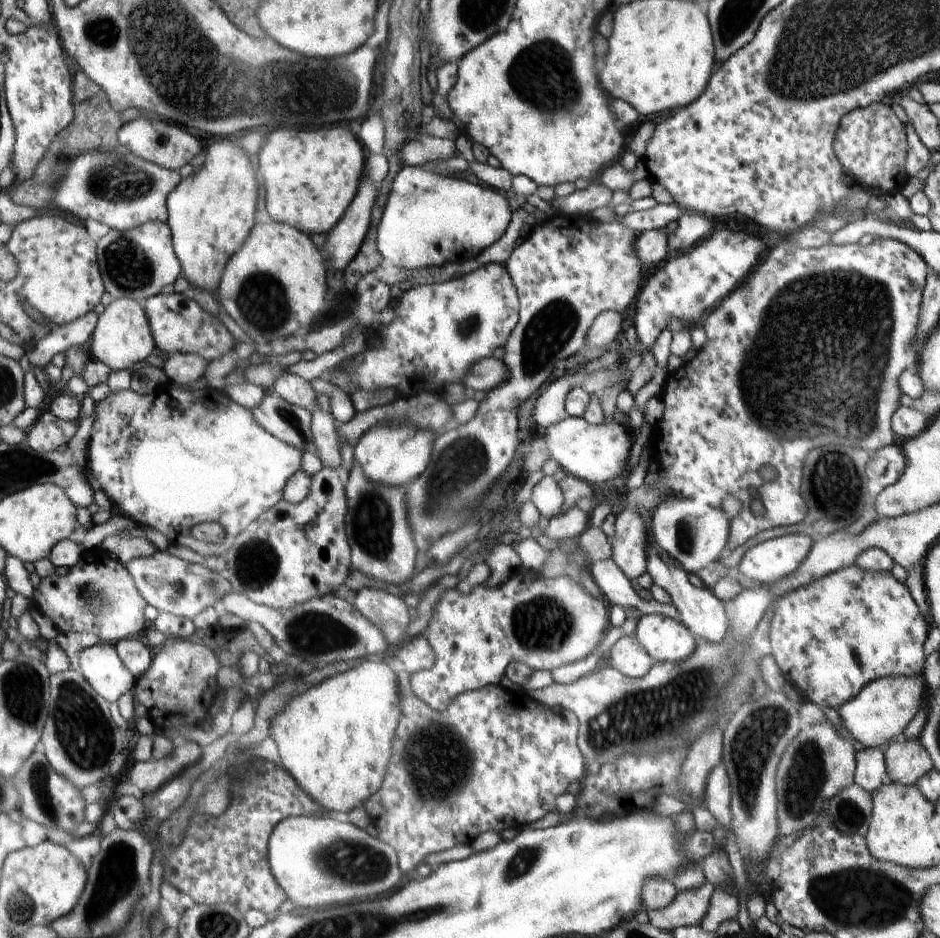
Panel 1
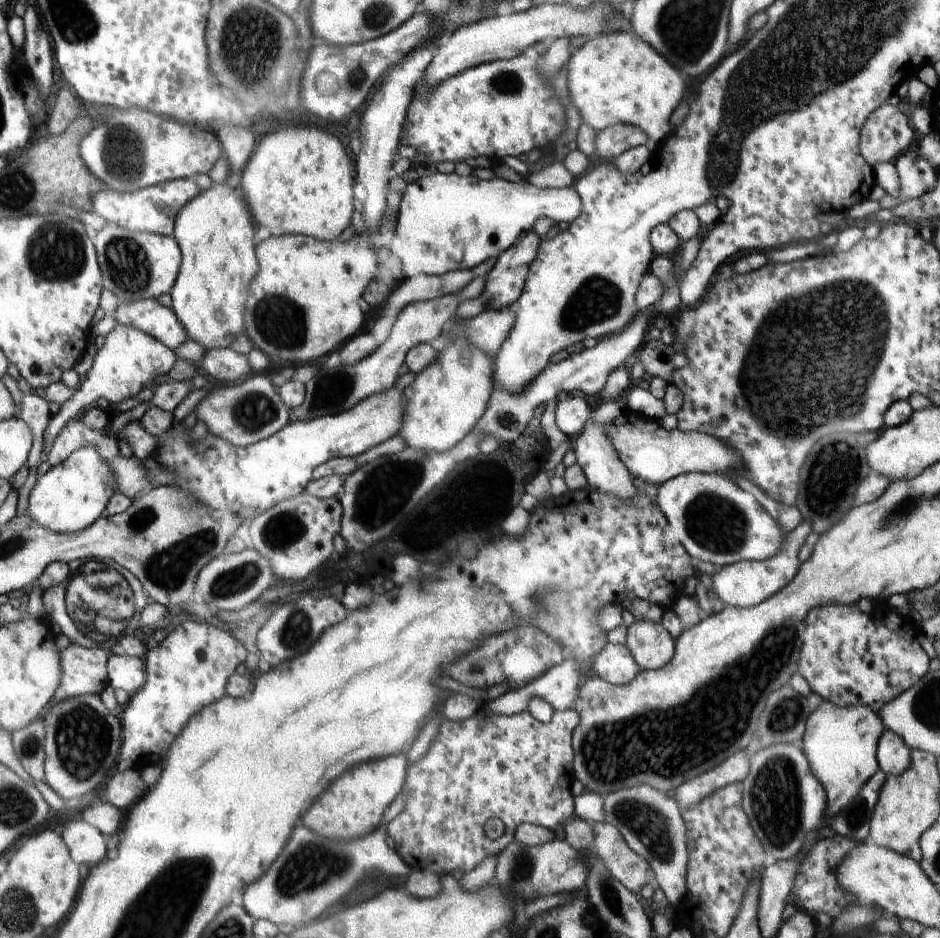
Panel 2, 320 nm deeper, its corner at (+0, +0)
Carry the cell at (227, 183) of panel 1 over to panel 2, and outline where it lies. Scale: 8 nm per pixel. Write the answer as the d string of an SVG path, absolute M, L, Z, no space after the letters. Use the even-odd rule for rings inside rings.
M226 181L220 184L213 183L210 190L200 192L192 202L188 202L188 206L180 210L174 223L173 238L180 246L183 261L179 278L176 278L170 294L171 310L179 316L180 322L187 330L188 338L198 342L205 352L214 348L228 348L232 340L244 330L244 320L242 320L244 304L246 304L250 280L258 274L258 262L252 242L254 224L246 206L238 200L238 196L232 190L234 188L228 186Z

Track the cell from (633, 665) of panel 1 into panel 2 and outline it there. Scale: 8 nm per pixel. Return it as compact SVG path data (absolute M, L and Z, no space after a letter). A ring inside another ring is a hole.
M607 643L596 657L594 670L602 680L612 685L624 686L630 684L641 669L626 644Z

